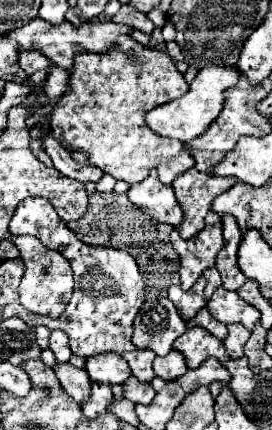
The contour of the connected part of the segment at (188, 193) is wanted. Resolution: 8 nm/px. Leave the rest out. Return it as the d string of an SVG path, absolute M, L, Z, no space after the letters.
M196 158L196 164L172 182L176 198L184 210L184 218L176 226L184 240L190 240L196 236L196 232L200 232L200 228L204 228L204 218L212 206L212 200L220 196L220 192L232 188L236 182L228 178L208 176L208 168L212 164L216 164L216 160L208 162L204 158Z

